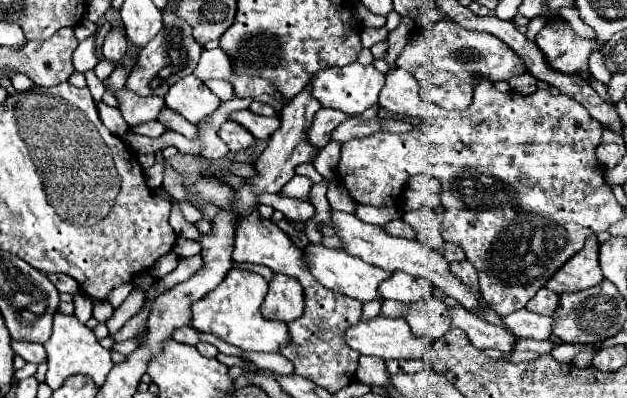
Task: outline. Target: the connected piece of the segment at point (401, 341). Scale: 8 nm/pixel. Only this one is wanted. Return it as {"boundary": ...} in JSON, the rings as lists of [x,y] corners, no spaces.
{"boundary":[[[374,317],[358,321],[346,331],[346,343],[360,355],[376,355],[382,359],[424,359],[430,339],[412,335],[404,319]]]}

